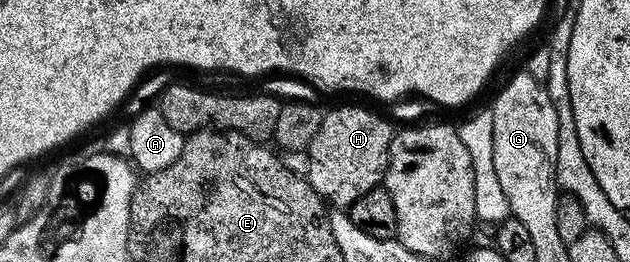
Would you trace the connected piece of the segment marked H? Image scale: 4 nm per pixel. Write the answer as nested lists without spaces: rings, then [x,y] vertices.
[[[338,105],[335,109],[327,108],[322,115],[320,131],[316,131],[316,139],[312,139],[308,150],[309,170],[305,178],[322,198],[323,202],[334,204],[334,207],[349,207],[360,199],[360,195],[368,195],[368,191],[379,188],[386,180],[386,168],[390,166],[390,144],[396,132],[386,117],[365,109],[362,105]]]

